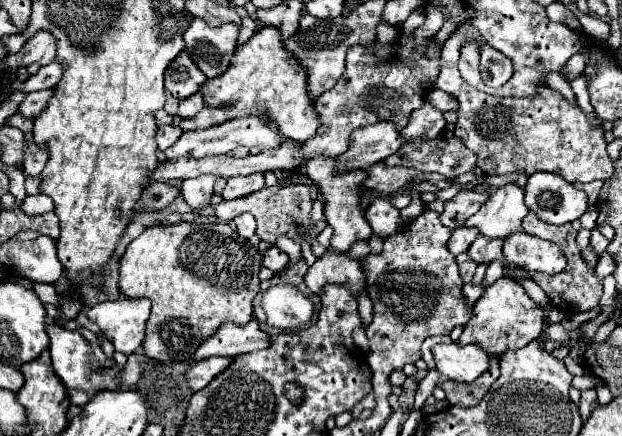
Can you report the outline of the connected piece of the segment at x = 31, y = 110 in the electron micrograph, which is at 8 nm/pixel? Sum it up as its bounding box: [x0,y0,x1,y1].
[17,90,53,118]

